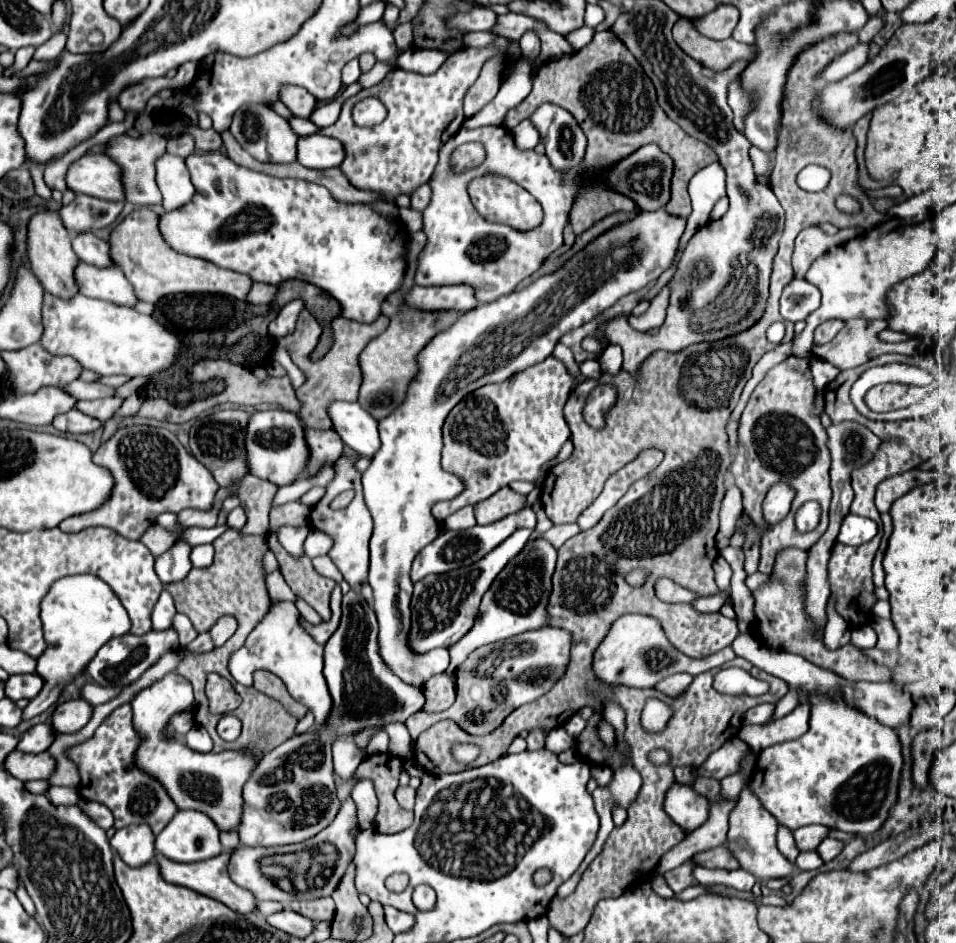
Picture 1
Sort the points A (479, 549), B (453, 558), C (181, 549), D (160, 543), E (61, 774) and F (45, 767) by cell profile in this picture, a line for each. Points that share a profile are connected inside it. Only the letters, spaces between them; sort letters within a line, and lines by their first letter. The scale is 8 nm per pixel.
A B
C
D
E
F

